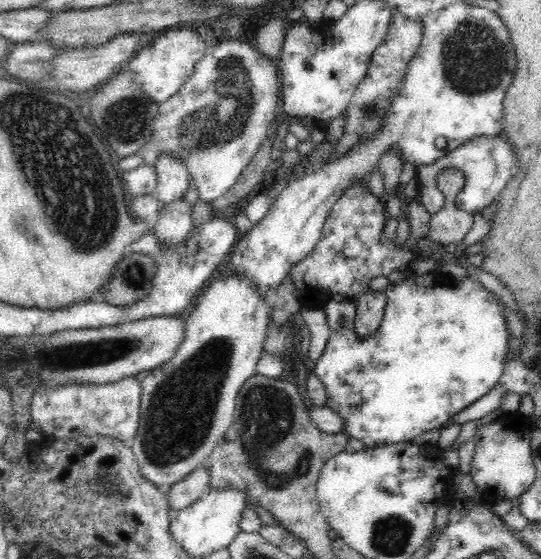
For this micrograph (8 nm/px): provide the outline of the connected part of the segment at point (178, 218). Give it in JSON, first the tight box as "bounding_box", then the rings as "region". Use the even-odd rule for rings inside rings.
{"bounding_box":[152,198,193,248],"region":[[[184,198],[167,204],[161,206],[152,231],[164,248],[184,243],[193,228],[191,207]]]}

